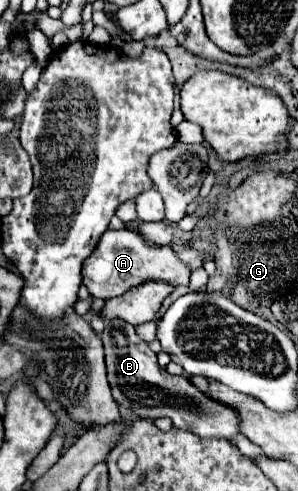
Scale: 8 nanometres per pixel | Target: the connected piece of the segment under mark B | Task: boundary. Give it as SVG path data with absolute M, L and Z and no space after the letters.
M112 319L102 333L102 341L106 351L108 383L112 387L112 397L120 407L130 409L142 419L154 421L158 417L170 417L174 427L186 429L198 437L232 441L236 435L242 435L236 409L202 393L188 377L168 375L166 369L160 369L156 353L144 339L138 337L134 325L128 325L120 319Z

